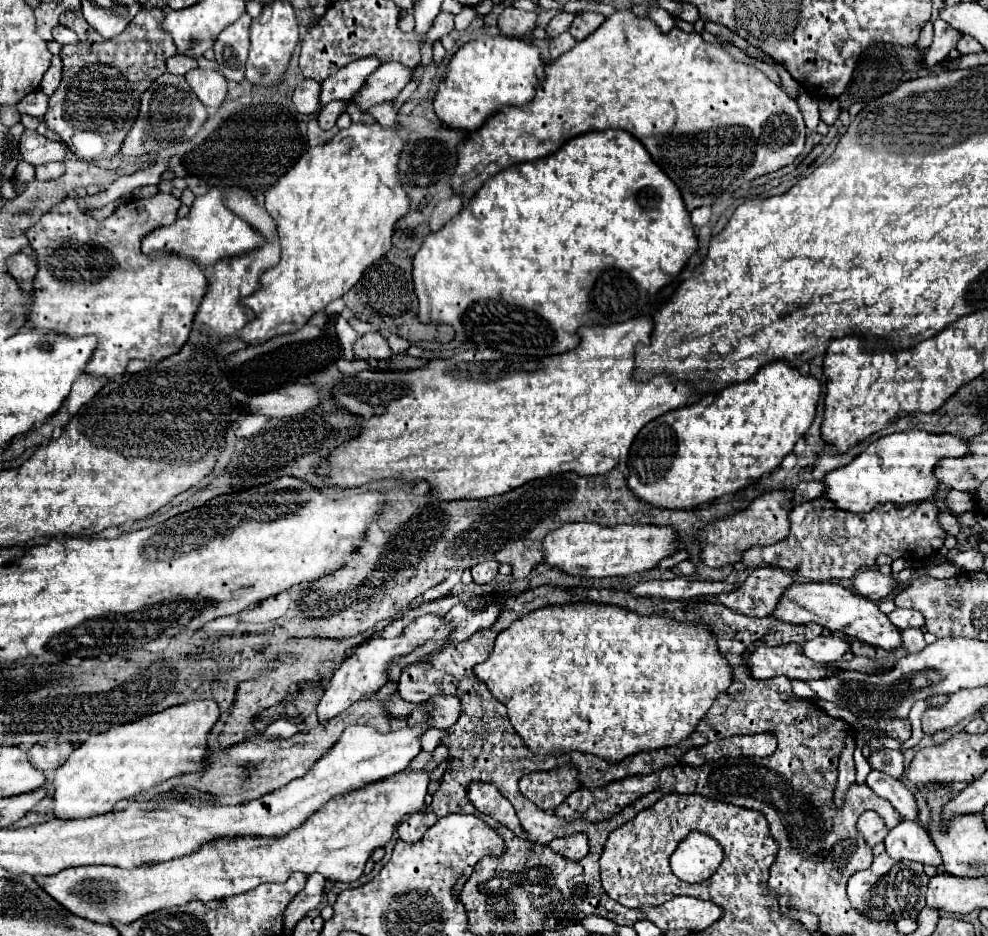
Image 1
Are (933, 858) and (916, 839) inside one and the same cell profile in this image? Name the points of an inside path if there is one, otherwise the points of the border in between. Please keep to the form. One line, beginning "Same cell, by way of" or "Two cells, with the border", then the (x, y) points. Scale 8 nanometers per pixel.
Same cell, by way of (924, 849)

